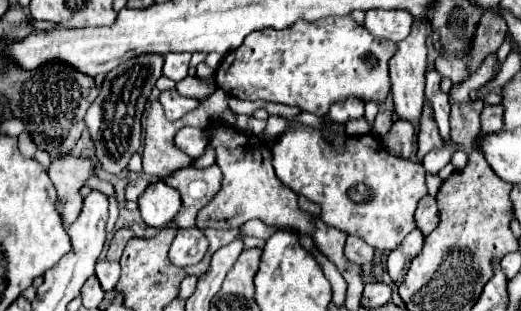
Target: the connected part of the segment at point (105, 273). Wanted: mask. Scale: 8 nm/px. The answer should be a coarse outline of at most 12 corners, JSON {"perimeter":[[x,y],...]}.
{"perimeter":[[98,261],[96,277],[106,293],[120,279],[118,261]]}

